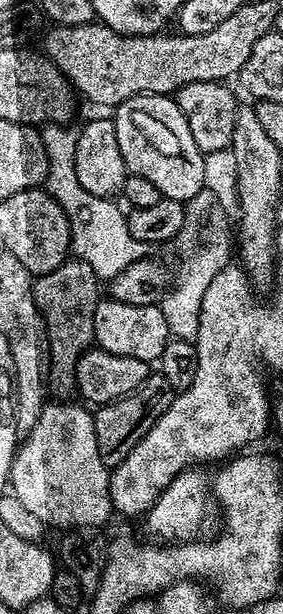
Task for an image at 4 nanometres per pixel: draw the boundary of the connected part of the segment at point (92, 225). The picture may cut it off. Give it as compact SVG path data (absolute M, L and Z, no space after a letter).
M49 123L40 130L43 147L47 151L47 159L49 160L47 192L57 200L59 207L63 209L69 220L69 244L72 256L78 261L87 263L87 267L91 267L91 271L95 271L98 279L108 279L118 269L127 267L127 263L135 263L139 259L143 259L147 255L147 246L145 242L135 239L131 235L126 210L120 204L117 206L116 200L96 197L91 195L91 191L83 191L83 187L79 187L79 175L75 175L77 133L74 130L69 130L69 128L70 126L65 123Z

